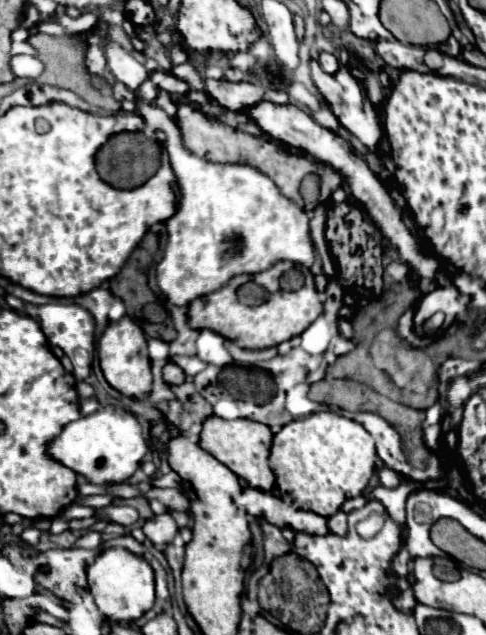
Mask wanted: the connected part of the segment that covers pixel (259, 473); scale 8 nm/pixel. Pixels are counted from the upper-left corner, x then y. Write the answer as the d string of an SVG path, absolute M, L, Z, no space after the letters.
M208 416L204 422L204 428L200 432L198 440L200 448L210 452L216 460L226 464L234 474L238 474L242 480L246 480L252 488L258 490L272 490L274 486L274 472L268 466L268 454L272 444L272 432L266 424L254 422L254 420L224 420L218 416Z

